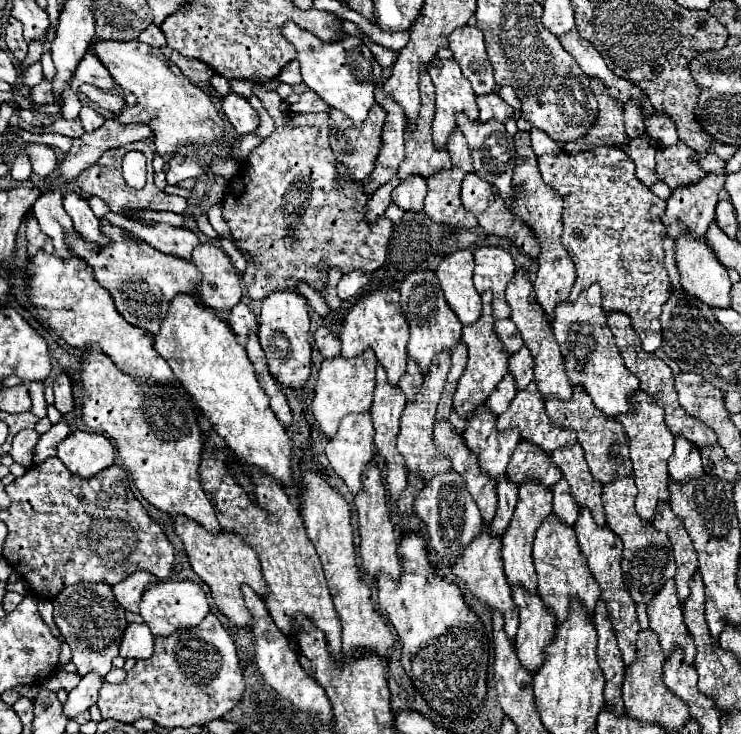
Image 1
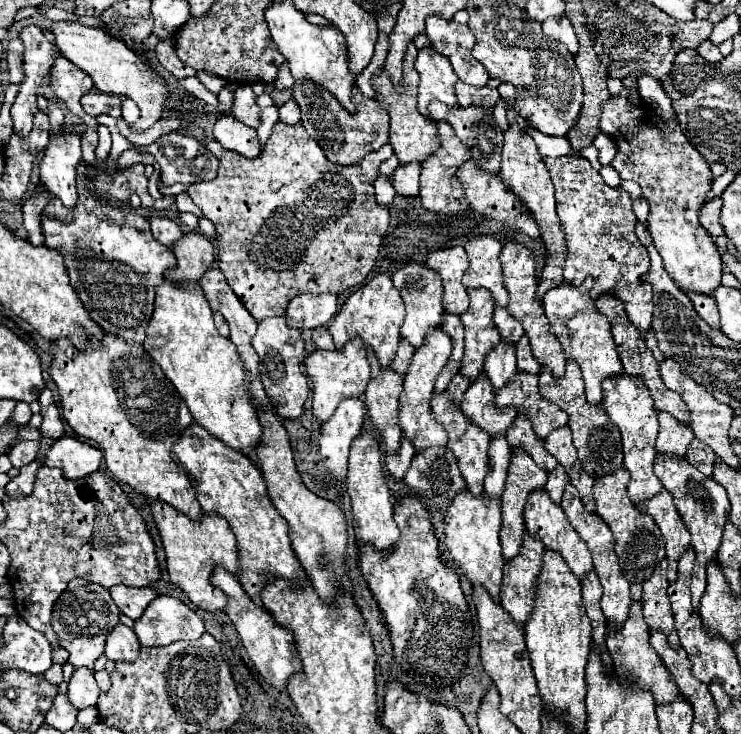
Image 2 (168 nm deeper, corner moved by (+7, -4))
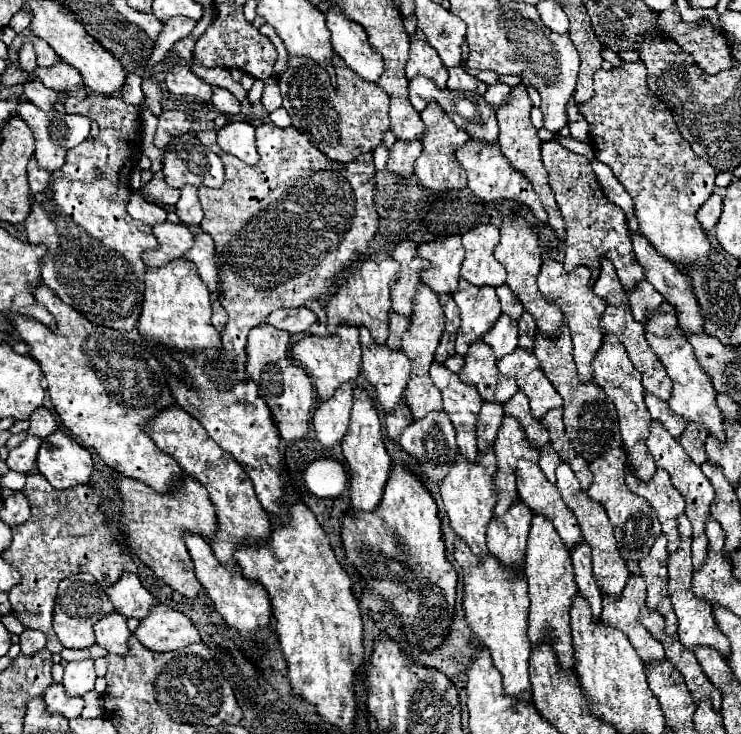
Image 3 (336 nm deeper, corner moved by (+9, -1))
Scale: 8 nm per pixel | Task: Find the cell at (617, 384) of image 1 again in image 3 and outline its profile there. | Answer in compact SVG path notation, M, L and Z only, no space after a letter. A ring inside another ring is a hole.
M544 261L540 267L540 275L538 275L538 287L544 293L544 297L548 297L550 301L558 303L566 323L570 327L570 335L572 335L572 355L578 367L578 377L580 381L592 381L594 373L592 373L592 359L598 353L600 345L602 345L602 329L600 329L600 317L606 309L604 299L600 299L590 285L590 271L588 267L576 267L574 271L566 271L564 265L560 261Z

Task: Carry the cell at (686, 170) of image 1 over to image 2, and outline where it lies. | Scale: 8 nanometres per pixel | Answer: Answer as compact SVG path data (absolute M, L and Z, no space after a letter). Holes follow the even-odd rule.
M628 88L620 96L612 96L602 106L600 128L612 136L618 144L618 154L612 166L620 178L634 180L642 188L642 196L650 204L648 232L654 238L654 246L664 260L664 270L684 292L698 292L712 296L720 286L722 260L716 250L714 238L706 234L698 222L698 210L704 204L710 190L712 172L698 150L686 140L678 122L660 118L652 106L632 106L628 100Z

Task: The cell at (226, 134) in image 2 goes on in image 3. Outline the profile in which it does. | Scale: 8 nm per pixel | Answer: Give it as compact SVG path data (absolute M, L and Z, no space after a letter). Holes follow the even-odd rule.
M234 121L218 131L218 145L224 153L238 157L246 165L258 163L258 151L254 141L254 127L246 121Z

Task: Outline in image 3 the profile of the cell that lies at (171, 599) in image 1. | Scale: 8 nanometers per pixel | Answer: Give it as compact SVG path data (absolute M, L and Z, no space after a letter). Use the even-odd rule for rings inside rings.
M154 605L134 635L146 649L156 653L176 651L200 641L192 621L168 605Z

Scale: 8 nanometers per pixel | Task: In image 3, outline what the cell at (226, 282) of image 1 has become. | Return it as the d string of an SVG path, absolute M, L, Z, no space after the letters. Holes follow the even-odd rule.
M164 221L160 227L152 227L152 231L156 235L158 247L144 253L144 263L148 267L164 267L174 257L182 257L194 241L192 231L182 223L174 225L170 221Z

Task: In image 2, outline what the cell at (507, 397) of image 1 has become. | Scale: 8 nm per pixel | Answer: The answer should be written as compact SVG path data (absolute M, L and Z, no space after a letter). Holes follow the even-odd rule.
M502 340L488 356L484 372L492 384L494 390L500 390L510 382L510 378L516 374L516 356L514 356L514 344Z

